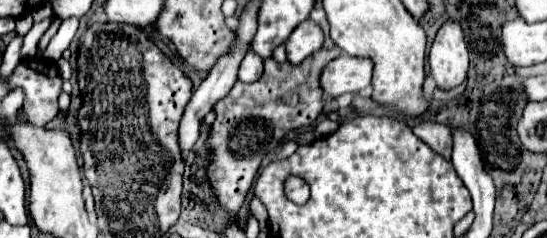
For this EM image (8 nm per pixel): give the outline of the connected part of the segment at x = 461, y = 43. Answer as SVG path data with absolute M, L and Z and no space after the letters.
M447 22L439 28L429 52L429 66L439 90L453 90L465 82L469 52L459 24Z

